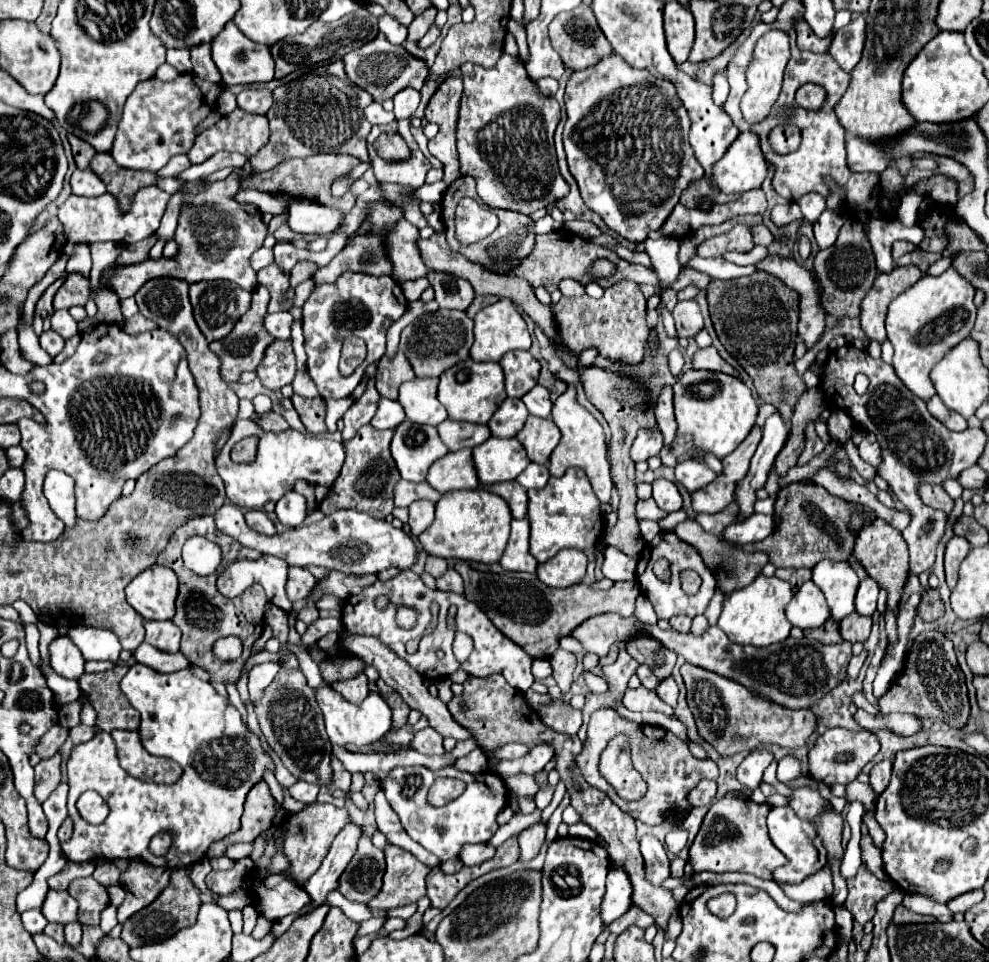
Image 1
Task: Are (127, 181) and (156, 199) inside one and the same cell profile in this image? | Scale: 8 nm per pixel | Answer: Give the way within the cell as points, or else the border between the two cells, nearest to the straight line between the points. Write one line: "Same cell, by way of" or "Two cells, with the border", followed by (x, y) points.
Two cells, with the border (106, 191), (112, 194), (112, 197), (117, 198), (118, 209), (122, 213), (127, 213), (132, 206), (132, 199), (141, 188), (156, 185)

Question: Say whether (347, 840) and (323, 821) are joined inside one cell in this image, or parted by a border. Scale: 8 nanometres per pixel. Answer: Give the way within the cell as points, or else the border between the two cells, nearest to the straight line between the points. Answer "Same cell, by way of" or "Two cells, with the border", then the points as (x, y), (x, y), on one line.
Two cells, with the border (303, 886), (306, 884), (306, 879), (311, 878), (319, 869), (341, 830), (344, 830), (346, 825), (352, 823)

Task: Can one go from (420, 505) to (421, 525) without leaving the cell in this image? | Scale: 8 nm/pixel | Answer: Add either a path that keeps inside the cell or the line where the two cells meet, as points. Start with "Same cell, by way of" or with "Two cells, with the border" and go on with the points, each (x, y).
Same cell, by way of (426, 514)

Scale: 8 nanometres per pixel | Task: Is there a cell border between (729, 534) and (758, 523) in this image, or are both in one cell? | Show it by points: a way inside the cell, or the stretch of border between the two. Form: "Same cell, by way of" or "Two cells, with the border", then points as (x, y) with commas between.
Same cell, by way of (743, 529)

